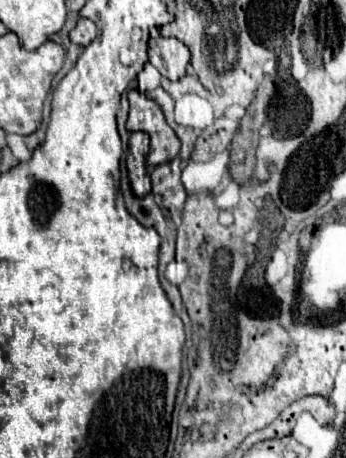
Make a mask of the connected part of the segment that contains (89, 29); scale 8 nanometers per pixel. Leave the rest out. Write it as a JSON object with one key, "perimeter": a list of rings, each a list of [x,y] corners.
{"perimeter":[[[79,18],[77,26],[69,34],[71,42],[79,44],[79,46],[87,46],[95,36],[97,36],[97,26],[95,26],[95,22],[91,22],[87,18]]]}

